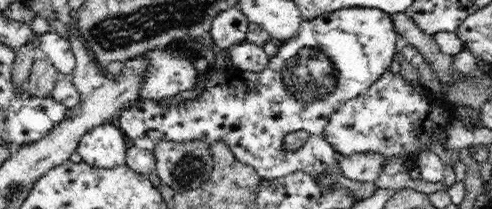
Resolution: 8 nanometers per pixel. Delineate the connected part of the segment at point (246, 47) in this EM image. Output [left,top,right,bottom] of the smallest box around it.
[228,40,271,74]

